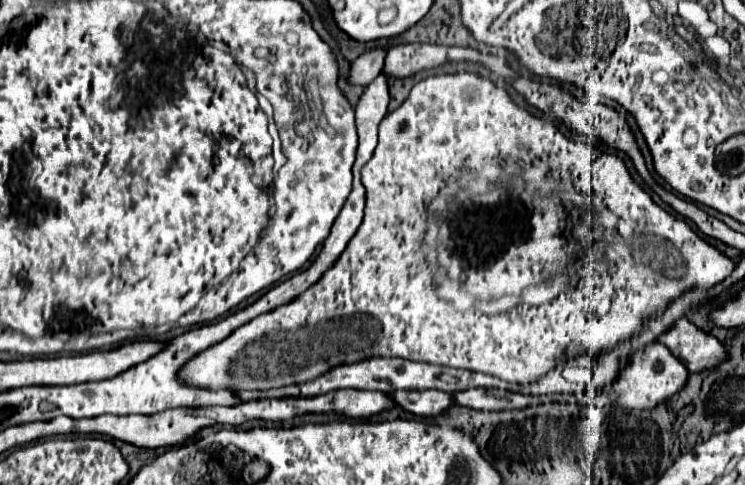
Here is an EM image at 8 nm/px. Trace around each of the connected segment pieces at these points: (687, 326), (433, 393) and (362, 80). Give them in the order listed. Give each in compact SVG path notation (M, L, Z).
M678 318L668 332L664 332L658 342L668 346L668 350L690 370L700 372L704 368L712 368L724 362L726 350L724 346L698 330L686 318Z
M396 390L396 394L388 394L396 406L416 414L416 416L438 416L448 406L452 406L452 396L440 390Z
M382 48L370 50L370 52L366 52L364 56L356 58L356 60L352 62L352 66L350 66L348 82L366 88L366 86L382 72L384 58L386 58L386 52L384 52Z

